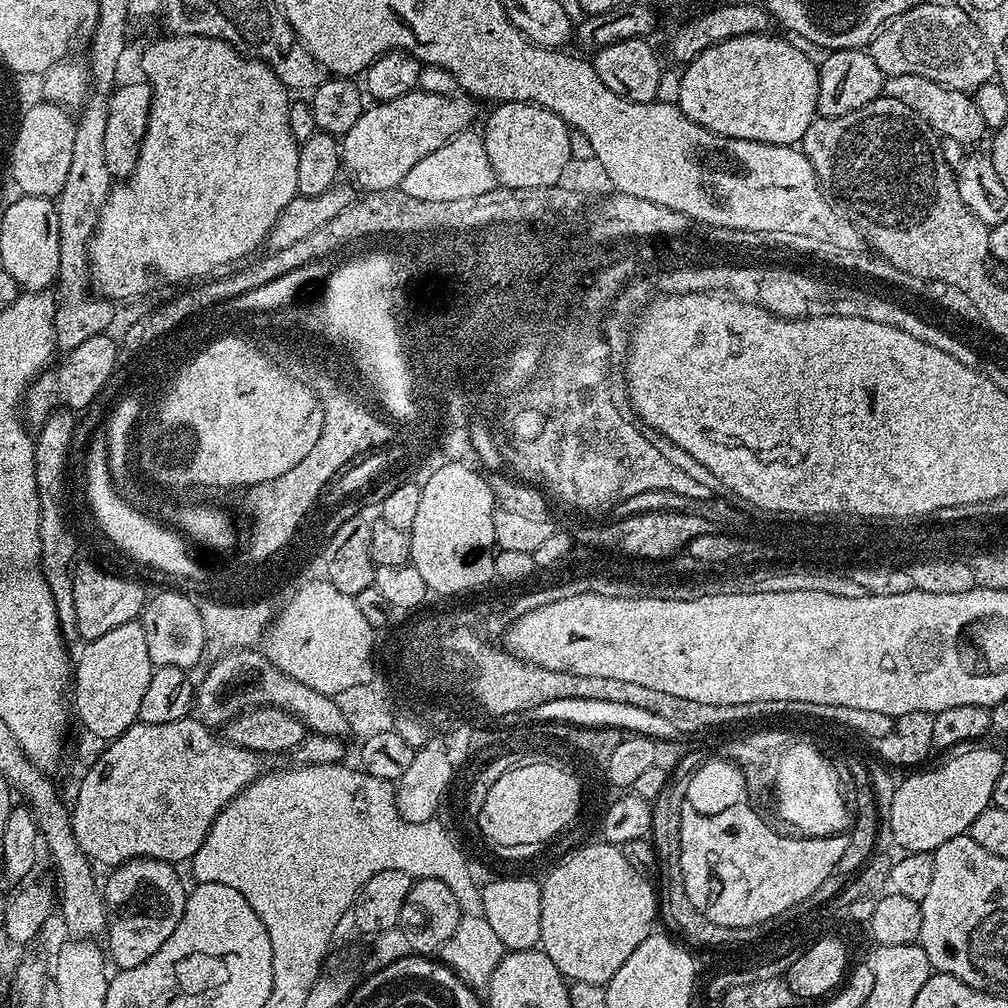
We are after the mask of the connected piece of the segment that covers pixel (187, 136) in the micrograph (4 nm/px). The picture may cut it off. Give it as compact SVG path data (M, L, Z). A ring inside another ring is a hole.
M165 35L165 40L156 40L140 56L140 68L143 79L152 87L150 102L150 118L146 126L146 134L140 143L140 153L136 159L136 168L131 176L117 183L109 192L106 202L100 211L100 220L96 224L94 234L88 243L88 267L90 280L99 295L113 301L128 300L131 296L140 296L151 284L165 280L168 284L180 284L183 280L196 282L201 278L213 275L223 264L232 264L243 256L251 257L259 244L267 241L270 230L276 220L286 210L286 206L298 196L298 156L300 144L296 142L290 130L288 107L290 92L284 83L274 74L269 64L254 60L243 52L236 51L226 42L209 36L177 36Z

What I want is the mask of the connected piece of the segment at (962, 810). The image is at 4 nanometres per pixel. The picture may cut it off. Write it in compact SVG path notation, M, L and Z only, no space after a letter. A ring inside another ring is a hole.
M968 746L957 751L953 760L932 768L929 772L913 771L913 776L901 779L896 786L894 806L886 817L886 828L892 831L892 840L904 852L935 852L942 842L965 835L969 826L990 807L994 782L1006 766L1000 752L992 748Z

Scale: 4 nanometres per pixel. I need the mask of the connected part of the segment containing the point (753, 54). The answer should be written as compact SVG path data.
M755 32L735 36L702 50L693 60L687 61L685 68L688 69L680 72L682 94L679 105L682 111L698 122L698 126L706 126L706 130L714 130L719 136L746 138L763 144L799 145L818 116L820 70L817 61L812 61L802 49L795 48L791 39L772 35Z

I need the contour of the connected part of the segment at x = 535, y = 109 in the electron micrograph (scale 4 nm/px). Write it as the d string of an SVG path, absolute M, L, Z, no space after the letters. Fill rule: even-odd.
M506 100L495 105L484 124L482 139L486 146L486 158L494 170L497 181L506 187L551 188L559 185L569 171L572 160L570 154L570 129L568 123L558 114L546 110L538 103L527 104L517 100Z

